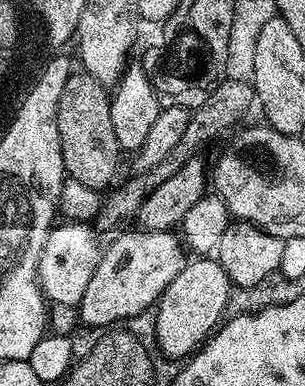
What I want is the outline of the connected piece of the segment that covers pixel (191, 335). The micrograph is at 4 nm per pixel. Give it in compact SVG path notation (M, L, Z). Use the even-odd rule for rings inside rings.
M193 258L186 263L185 268L172 279L159 300L155 304L157 321L155 322L155 334L157 336L156 347L165 351L166 357L188 358L213 335L215 329L222 323L228 306L228 296L231 289L229 276L223 270L223 266L216 258Z

